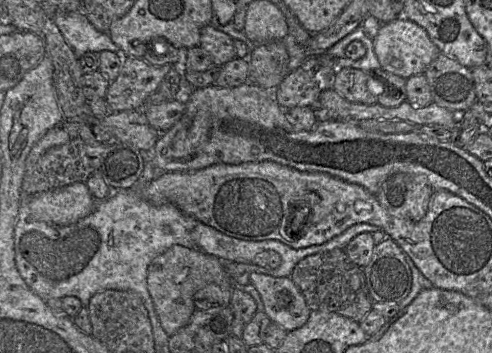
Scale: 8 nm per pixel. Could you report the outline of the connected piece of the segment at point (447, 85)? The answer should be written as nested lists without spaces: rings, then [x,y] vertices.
[[[440,53],[425,71],[433,102],[455,113],[464,113],[476,102],[471,69]]]

